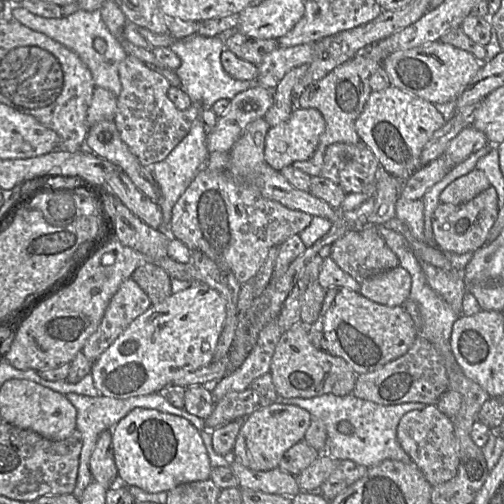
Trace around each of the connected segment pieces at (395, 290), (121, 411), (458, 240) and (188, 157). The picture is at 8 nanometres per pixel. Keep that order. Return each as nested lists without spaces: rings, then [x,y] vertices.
[[[398,265],[363,281],[359,293],[381,305],[402,306],[410,298],[411,284],[409,272]]]
[[[67,393],[66,398],[74,405],[77,410],[76,428],[82,435],[82,448],[79,456],[79,467],[75,488],[72,494],[80,500],[85,488],[93,480],[90,469],[89,460],[95,448],[101,432],[107,429],[113,429],[115,425],[125,417],[131,410],[135,408],[156,409],[161,412],[181,416],[191,422],[199,431],[205,428],[204,419],[190,414],[184,408],[177,408],[173,406],[165,397],[164,393],[151,393],[148,395],[129,397],[126,399],[116,399],[108,396],[90,397],[76,393]]]
[[[492,186],[466,203],[458,205],[440,203],[432,217],[433,239],[436,246],[442,252],[474,253],[487,242],[488,234],[497,219],[498,212],[498,195]]]
[[[197,117],[189,133],[171,150],[163,161],[147,166],[160,190],[160,197],[157,204],[162,212],[163,233],[169,233],[173,206],[194,180],[198,172],[203,168],[207,160],[209,152],[206,146],[206,137],[207,135],[204,132],[201,117]]]

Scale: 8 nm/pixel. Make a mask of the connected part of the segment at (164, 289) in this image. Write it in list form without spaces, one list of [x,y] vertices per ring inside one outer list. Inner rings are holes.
[[[154,263],[137,267],[131,278],[148,295],[152,304],[160,303],[172,293],[170,276]]]

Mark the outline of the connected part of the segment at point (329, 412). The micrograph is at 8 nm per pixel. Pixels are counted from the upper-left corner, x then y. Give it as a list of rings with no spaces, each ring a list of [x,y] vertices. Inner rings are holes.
[[[323,394],[312,398],[277,396],[274,403],[299,406],[307,410],[311,418],[321,419],[327,431],[326,447],[322,453],[326,453],[337,460],[351,460],[366,468],[376,466],[384,460],[398,460],[404,463],[412,461],[398,442],[397,426],[405,413],[420,410],[427,405],[421,402],[382,405],[360,399],[353,394],[345,396]],[[340,421],[350,422],[353,426],[353,432],[351,434],[339,432],[337,427]]]

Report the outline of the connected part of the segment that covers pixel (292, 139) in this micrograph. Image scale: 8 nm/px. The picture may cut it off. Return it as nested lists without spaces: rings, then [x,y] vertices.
[[[294,108],[290,117],[277,126],[270,127],[265,136],[264,160],[275,171],[280,172],[284,167],[294,162],[308,160],[314,153],[320,136],[325,131],[325,121],[315,108]]]

